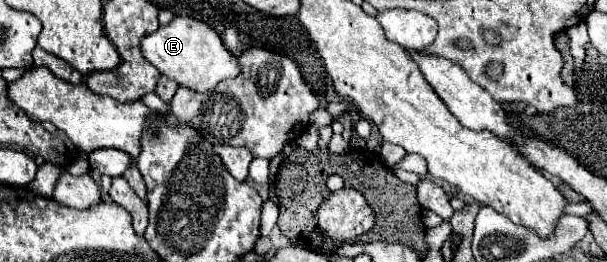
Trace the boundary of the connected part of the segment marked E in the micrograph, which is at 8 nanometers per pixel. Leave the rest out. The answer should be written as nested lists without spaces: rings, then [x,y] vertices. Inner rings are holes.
[[[175,16],[167,26],[159,26],[159,30],[143,38],[141,48],[143,56],[155,68],[159,68],[161,74],[173,78],[179,86],[185,86],[195,92],[209,92],[221,80],[235,78],[241,74],[237,56],[233,56],[225,48],[219,34],[205,22],[199,22],[189,16]]]

